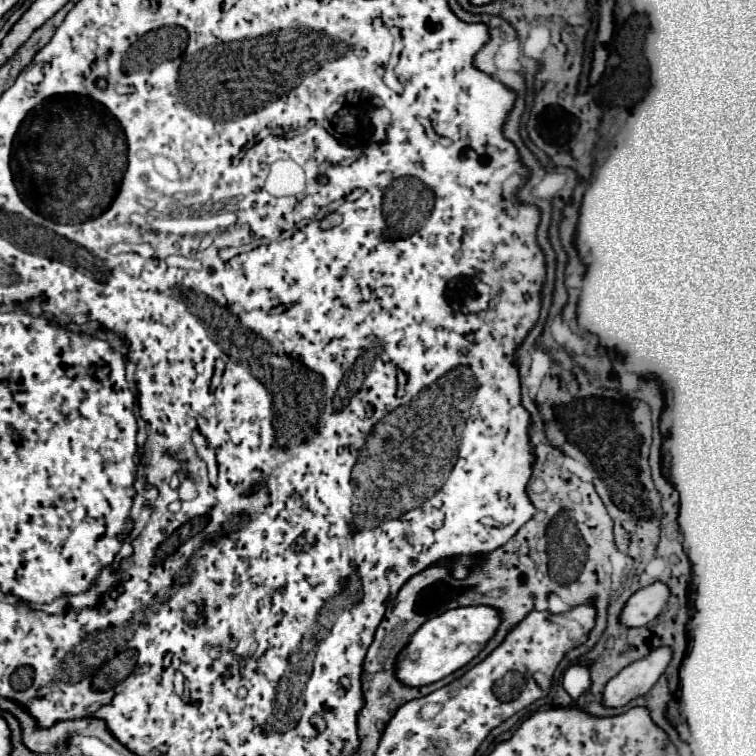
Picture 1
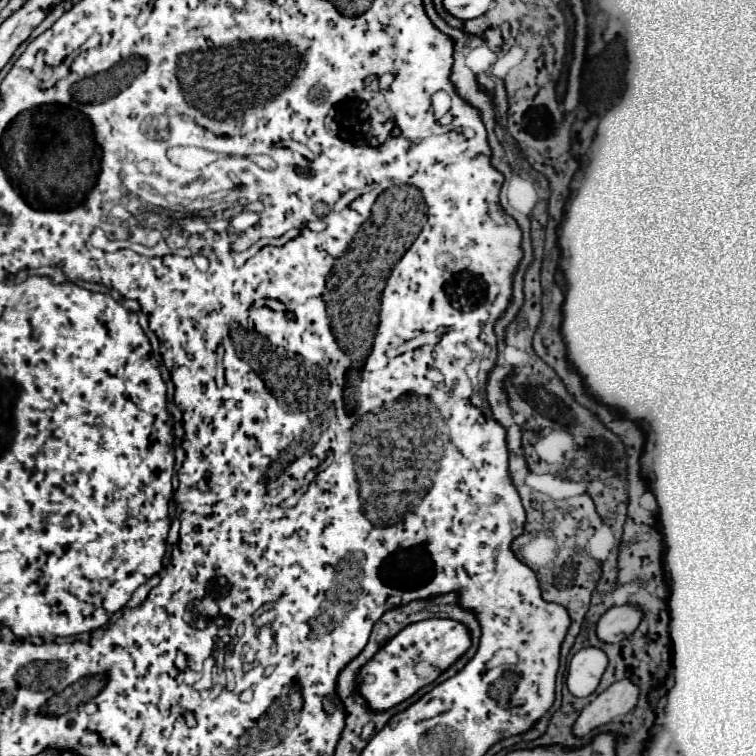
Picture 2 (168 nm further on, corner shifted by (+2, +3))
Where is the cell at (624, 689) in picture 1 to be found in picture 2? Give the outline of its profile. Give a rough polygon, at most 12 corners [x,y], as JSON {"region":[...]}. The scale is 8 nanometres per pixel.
{"region":[[619,680],[583,708],[573,734],[625,716],[635,708],[639,688]]}

